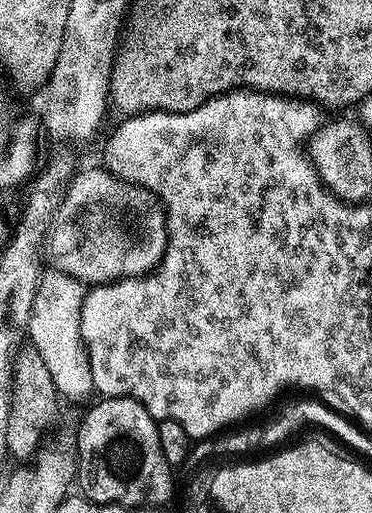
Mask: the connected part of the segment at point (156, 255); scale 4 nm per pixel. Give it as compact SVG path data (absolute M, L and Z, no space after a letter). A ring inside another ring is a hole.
M84 169L72 180L49 246L50 257L51 254L55 257L54 265L83 284L115 282L121 278L136 278L148 273L163 258L165 245L165 215L158 205L147 207L147 191L133 187L130 183L121 183L106 169L98 169Z

